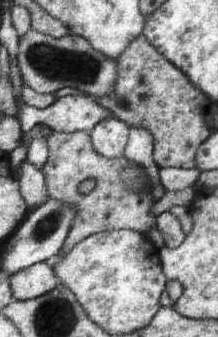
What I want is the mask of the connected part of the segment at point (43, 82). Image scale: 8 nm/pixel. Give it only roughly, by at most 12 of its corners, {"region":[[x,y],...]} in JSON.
{"region":[[19,37],[23,85],[106,96],[116,63],[85,38]]}

